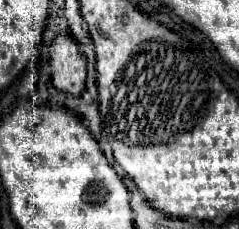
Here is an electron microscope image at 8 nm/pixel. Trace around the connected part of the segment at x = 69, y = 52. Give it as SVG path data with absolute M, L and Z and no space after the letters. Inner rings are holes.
M57 36L51 44L51 82L57 90L81 96L87 78L87 60L71 36Z

